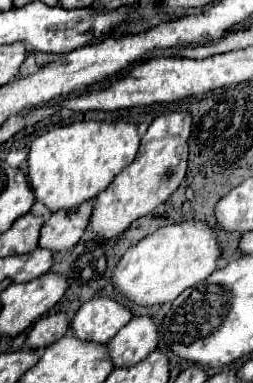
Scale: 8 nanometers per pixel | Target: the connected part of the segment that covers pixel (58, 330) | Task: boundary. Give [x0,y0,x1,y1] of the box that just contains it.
[27,312,69,348]

